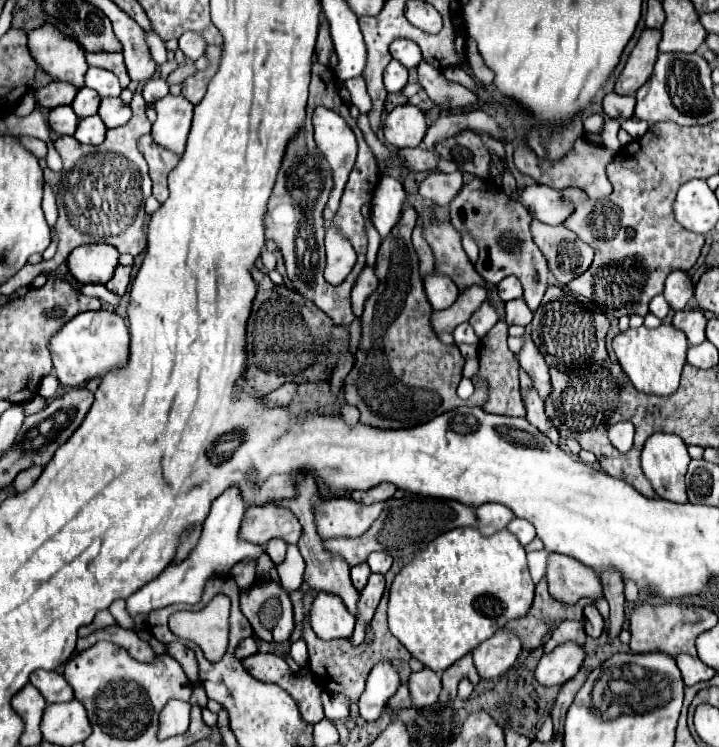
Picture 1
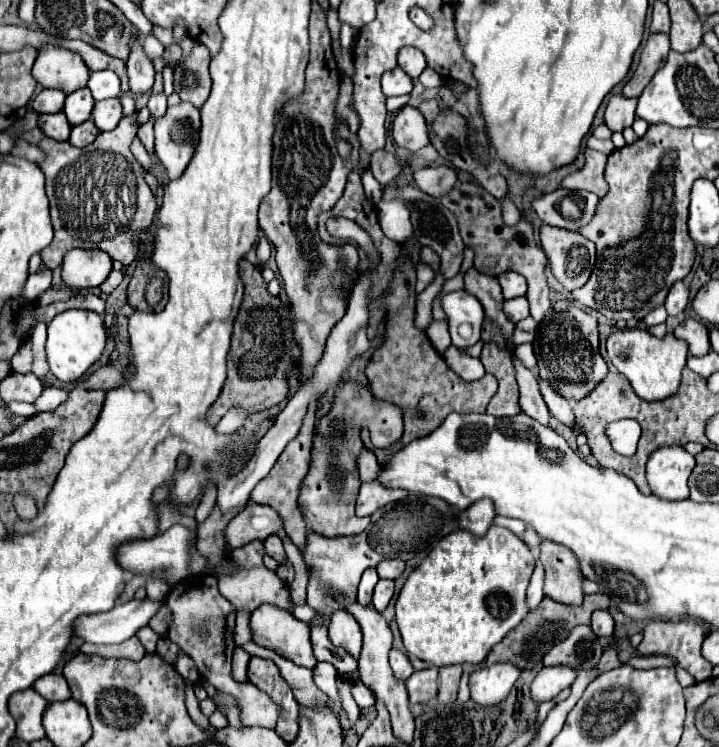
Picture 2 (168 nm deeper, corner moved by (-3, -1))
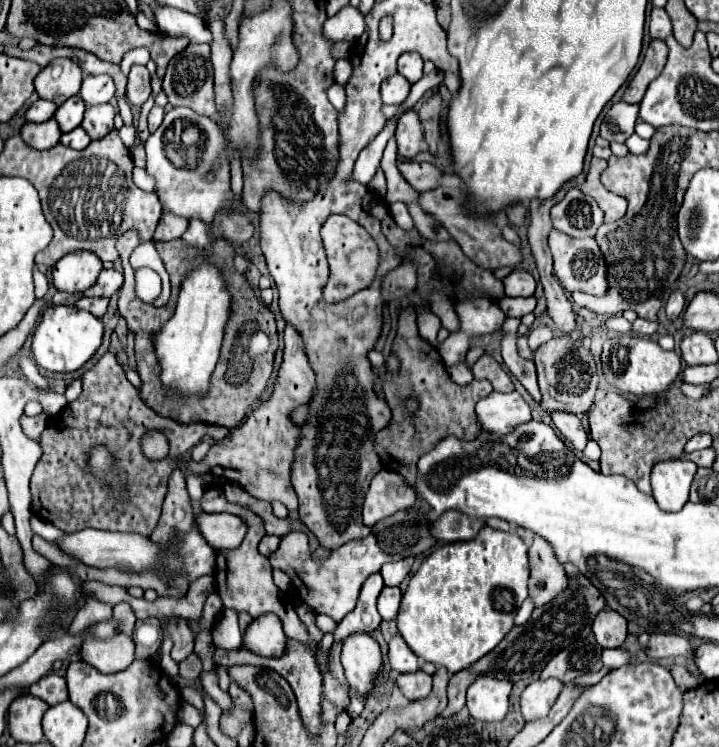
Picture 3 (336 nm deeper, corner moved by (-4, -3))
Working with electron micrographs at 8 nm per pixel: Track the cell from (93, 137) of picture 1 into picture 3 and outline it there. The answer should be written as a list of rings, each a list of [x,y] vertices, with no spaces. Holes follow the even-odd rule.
[[[77,127],[77,129],[73,129],[73,131],[69,131],[69,133],[63,133],[61,135],[61,139],[59,139],[59,143],[61,145],[65,145],[65,147],[71,147],[71,149],[77,149],[77,151],[81,151],[81,149],[85,149],[87,145],[89,145],[89,135],[81,129],[81,127]]]

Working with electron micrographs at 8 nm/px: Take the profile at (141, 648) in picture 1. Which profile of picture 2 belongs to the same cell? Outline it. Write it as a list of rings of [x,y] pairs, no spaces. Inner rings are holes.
[[[130,637],[124,643],[118,645],[94,645],[94,643],[84,643],[80,647],[82,653],[86,655],[100,655],[100,657],[124,657],[124,659],[132,659],[132,661],[140,661],[146,655],[146,649],[142,647],[142,643],[138,641],[138,637]]]

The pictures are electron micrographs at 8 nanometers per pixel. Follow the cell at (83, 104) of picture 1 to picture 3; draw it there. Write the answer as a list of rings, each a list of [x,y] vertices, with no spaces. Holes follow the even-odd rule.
[[[75,95],[75,97],[69,97],[63,105],[57,107],[53,119],[59,123],[61,133],[67,133],[67,131],[81,125],[83,113],[85,113],[85,103],[83,103],[83,99],[79,95]]]

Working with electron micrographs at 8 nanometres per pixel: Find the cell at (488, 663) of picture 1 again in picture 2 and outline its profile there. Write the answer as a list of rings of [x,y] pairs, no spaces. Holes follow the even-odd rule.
[[[510,663],[476,665],[470,673],[472,701],[478,705],[498,705],[520,677],[520,669]]]

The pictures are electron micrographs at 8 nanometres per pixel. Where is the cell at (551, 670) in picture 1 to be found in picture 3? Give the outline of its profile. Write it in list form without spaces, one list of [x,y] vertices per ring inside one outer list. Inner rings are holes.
[[[557,679],[533,681],[531,685],[527,685],[527,689],[521,693],[521,715],[525,723],[545,717],[549,707],[559,697],[561,689],[563,689],[563,683]]]

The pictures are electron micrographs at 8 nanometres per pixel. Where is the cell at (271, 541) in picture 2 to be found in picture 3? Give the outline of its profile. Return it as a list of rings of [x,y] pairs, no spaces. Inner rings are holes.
[[[265,535],[263,539],[261,539],[261,543],[259,543],[259,553],[261,555],[265,555],[265,557],[269,557],[277,547],[279,547],[279,537],[275,537],[275,535]]]

